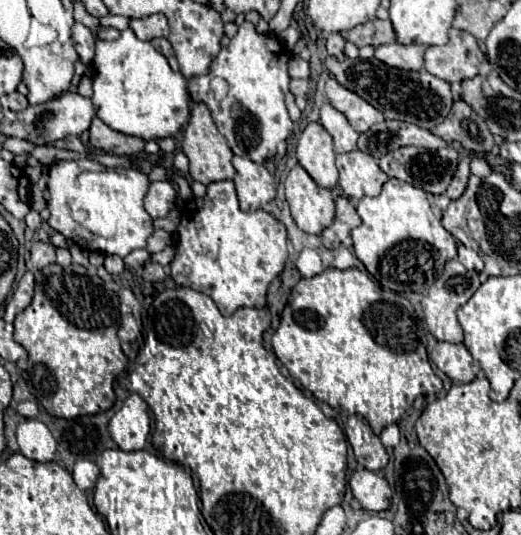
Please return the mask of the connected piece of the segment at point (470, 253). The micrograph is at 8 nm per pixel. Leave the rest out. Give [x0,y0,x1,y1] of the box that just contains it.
[459,244,483,272]

